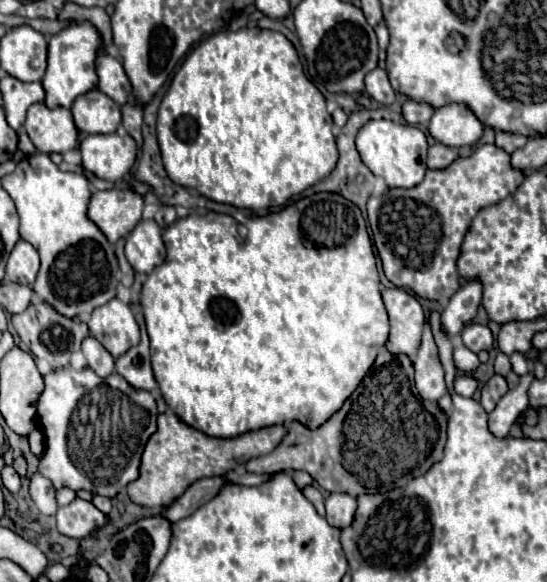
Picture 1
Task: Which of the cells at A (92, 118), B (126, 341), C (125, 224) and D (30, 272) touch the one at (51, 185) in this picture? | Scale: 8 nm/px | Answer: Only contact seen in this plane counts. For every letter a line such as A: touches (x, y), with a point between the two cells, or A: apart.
A: apart
B: touches (102, 304)
C: touches (96, 223)
D: touches (38, 255)

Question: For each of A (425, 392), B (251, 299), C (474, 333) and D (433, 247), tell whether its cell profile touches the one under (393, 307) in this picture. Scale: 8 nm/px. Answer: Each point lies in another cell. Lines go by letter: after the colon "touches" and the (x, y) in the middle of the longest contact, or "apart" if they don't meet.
A: touches (420, 340)
B: touches (387, 314)
C: apart
D: touches (409, 291)

